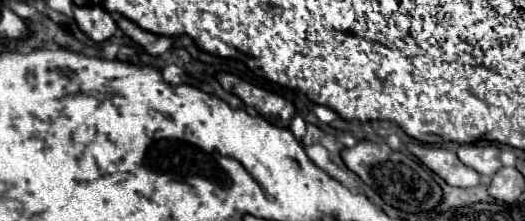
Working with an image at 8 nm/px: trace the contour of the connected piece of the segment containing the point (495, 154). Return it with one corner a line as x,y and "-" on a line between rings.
485,143
485,145
459,145
457,157
459,157
459,161
463,161
463,165
475,169
479,175
489,175
491,177
501,167
499,149
491,143

